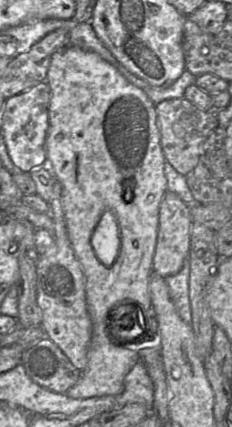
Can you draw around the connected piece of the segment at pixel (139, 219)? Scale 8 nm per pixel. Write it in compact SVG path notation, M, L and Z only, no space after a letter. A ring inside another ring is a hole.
M68 45L62 47L52 55L45 81L50 87L50 102L48 109L49 127L45 141L45 148L47 152L47 166L50 168L53 175L58 179L62 186L62 207L66 219L67 233L74 253L78 261L80 262L83 273L85 275L86 303L93 324L90 346L87 353L86 368L81 373L81 377L78 382L74 386L72 386L65 394L68 397L74 399L117 395L123 390L125 376L139 361L139 354L137 351L131 350L124 345L124 343L122 342L122 336L119 334L119 332L115 332L112 328L106 328L104 322L104 313L111 313L110 322L115 321L115 312L108 312L109 304L127 303L129 301L129 303L131 303L131 306L140 305L141 309L136 310L134 313L142 311L143 313L139 314L139 321L140 324L143 324L144 319L145 323L143 327L140 327L141 333L138 335L138 337L140 337L142 334L144 334L145 336L150 336L150 331L147 330L147 318L144 317L144 314L145 316L147 316L148 310L153 308L150 295L150 279L153 274L153 258L157 245L160 204L164 195L168 191L167 179L164 173L166 159L161 146L160 130L157 123L156 105L149 99L147 94L142 89L130 83L118 71L118 69L116 69L113 65L104 60L99 54L92 51L84 50L76 46ZM107 210L114 213L119 224L120 233L120 246L118 250L118 255L116 260L111 265L106 265L100 260L91 244L91 238L94 230L98 225L101 216Z

